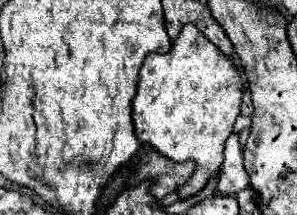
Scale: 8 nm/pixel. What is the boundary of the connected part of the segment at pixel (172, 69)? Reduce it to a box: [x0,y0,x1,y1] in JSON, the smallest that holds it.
[133,24,245,198]

